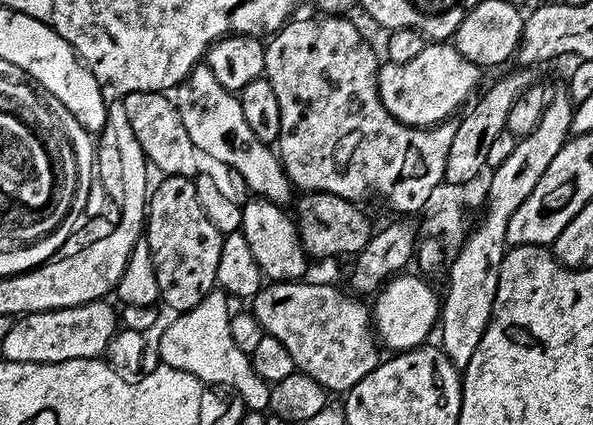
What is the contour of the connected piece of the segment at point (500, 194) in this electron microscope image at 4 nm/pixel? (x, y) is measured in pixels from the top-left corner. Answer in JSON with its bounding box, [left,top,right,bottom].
[438,91,574,370]

